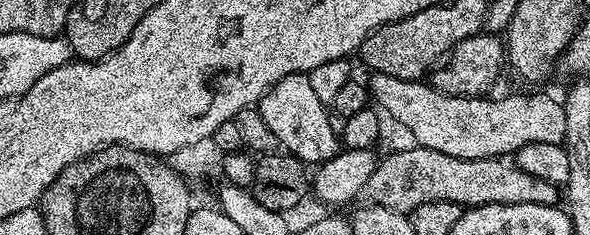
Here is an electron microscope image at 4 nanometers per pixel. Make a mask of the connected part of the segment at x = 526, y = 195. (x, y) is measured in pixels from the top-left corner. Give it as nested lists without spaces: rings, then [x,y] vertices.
[[[409,147],[379,159],[376,170],[372,170],[372,178],[368,178],[366,183],[364,196],[369,203],[407,214],[416,210],[416,206],[431,204],[433,200],[463,206],[559,203],[559,185],[536,178],[516,166],[510,165],[509,168],[501,159],[465,160],[440,154],[440,150]]]

